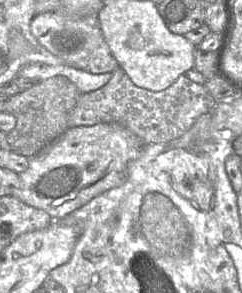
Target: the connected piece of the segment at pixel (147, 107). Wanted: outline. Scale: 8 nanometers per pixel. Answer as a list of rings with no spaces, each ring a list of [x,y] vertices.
[[[118,67],[102,88],[81,94],[69,116],[68,126],[118,123],[135,134],[144,145],[165,143],[182,136],[202,114],[210,112],[216,103],[204,85],[191,81],[186,75],[181,75],[165,90],[150,91],[136,86],[126,72]]]

